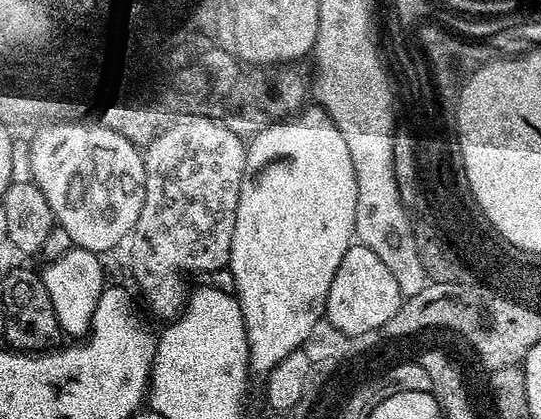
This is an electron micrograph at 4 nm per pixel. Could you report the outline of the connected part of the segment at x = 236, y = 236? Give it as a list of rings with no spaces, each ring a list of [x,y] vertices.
[[[320,105],[306,106],[292,117],[284,118],[266,127],[264,131],[254,134],[248,140],[245,149],[245,168],[243,181],[239,189],[239,205],[235,209],[235,233],[231,237],[231,253],[229,254],[228,274],[233,274],[233,283],[237,286],[235,298],[241,305],[241,313],[245,318],[245,336],[249,346],[249,369],[254,376],[264,377],[269,374],[283,357],[301,349],[311,329],[323,319],[325,313],[325,298],[331,289],[331,277],[335,277],[335,269],[339,269],[339,261],[343,261],[343,253],[354,242],[355,232],[355,165],[351,165],[351,153],[347,150],[347,141],[343,141],[343,133],[331,121],[324,107]]]

